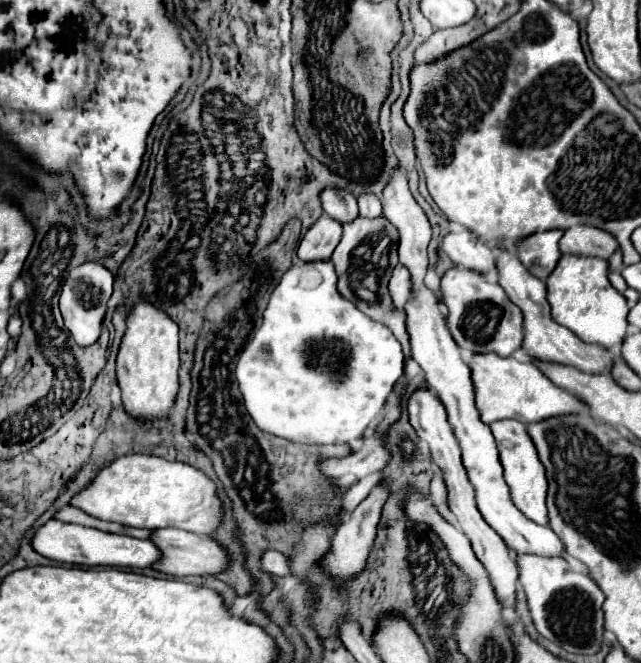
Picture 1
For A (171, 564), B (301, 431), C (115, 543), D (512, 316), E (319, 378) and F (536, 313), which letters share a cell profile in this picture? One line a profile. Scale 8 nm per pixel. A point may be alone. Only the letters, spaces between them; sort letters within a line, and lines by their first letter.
A
B E
C
D
F

